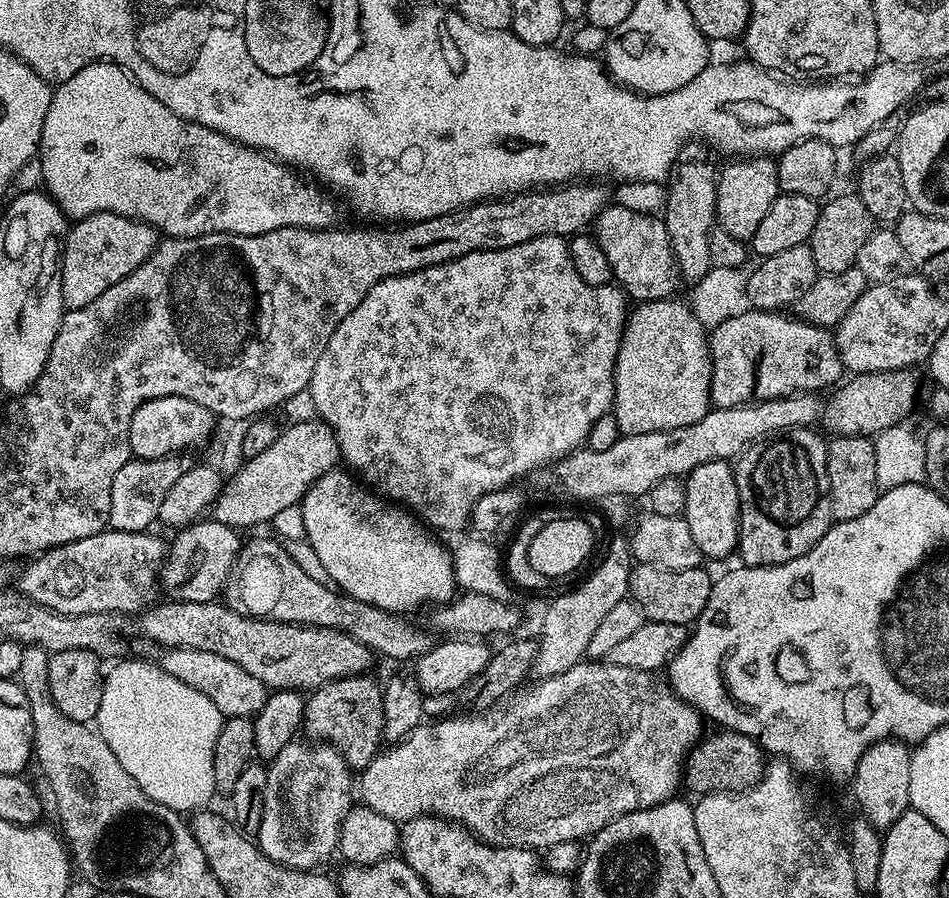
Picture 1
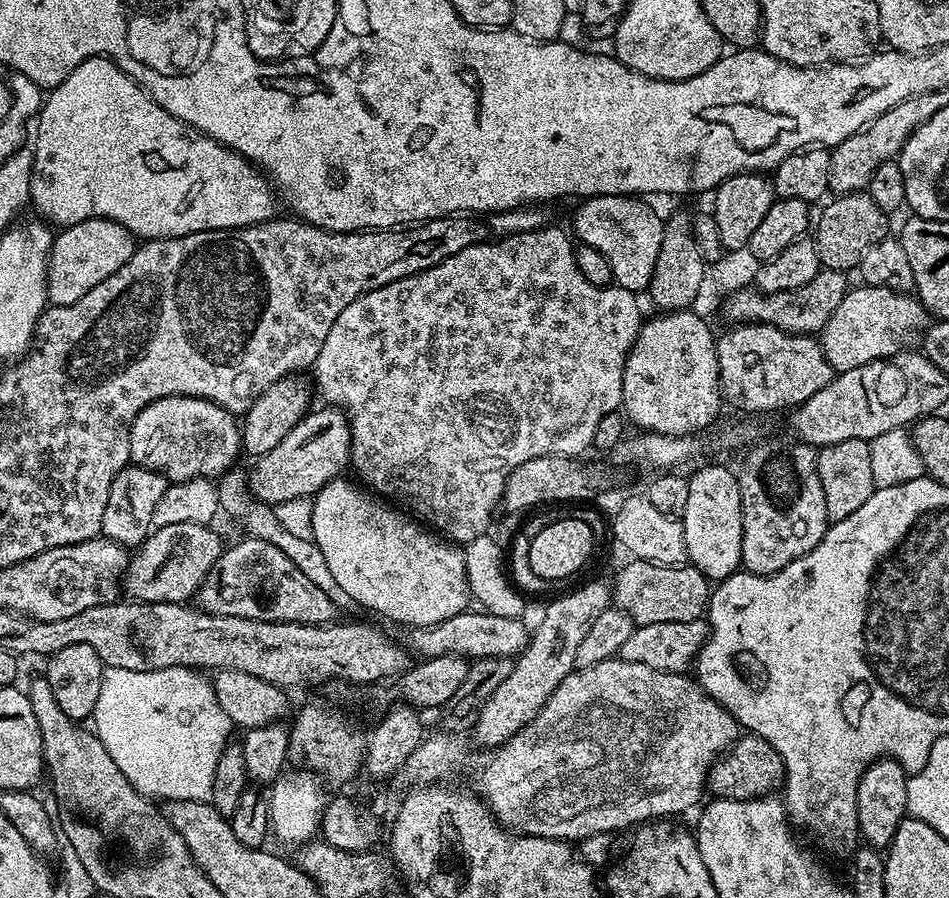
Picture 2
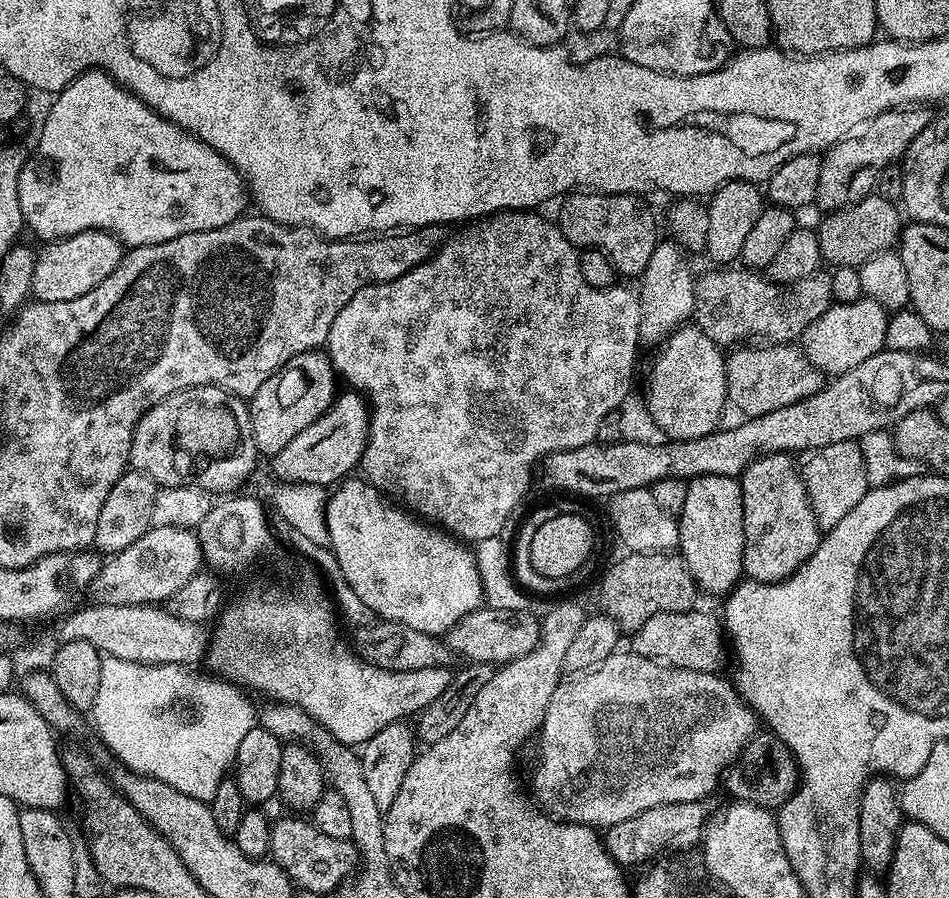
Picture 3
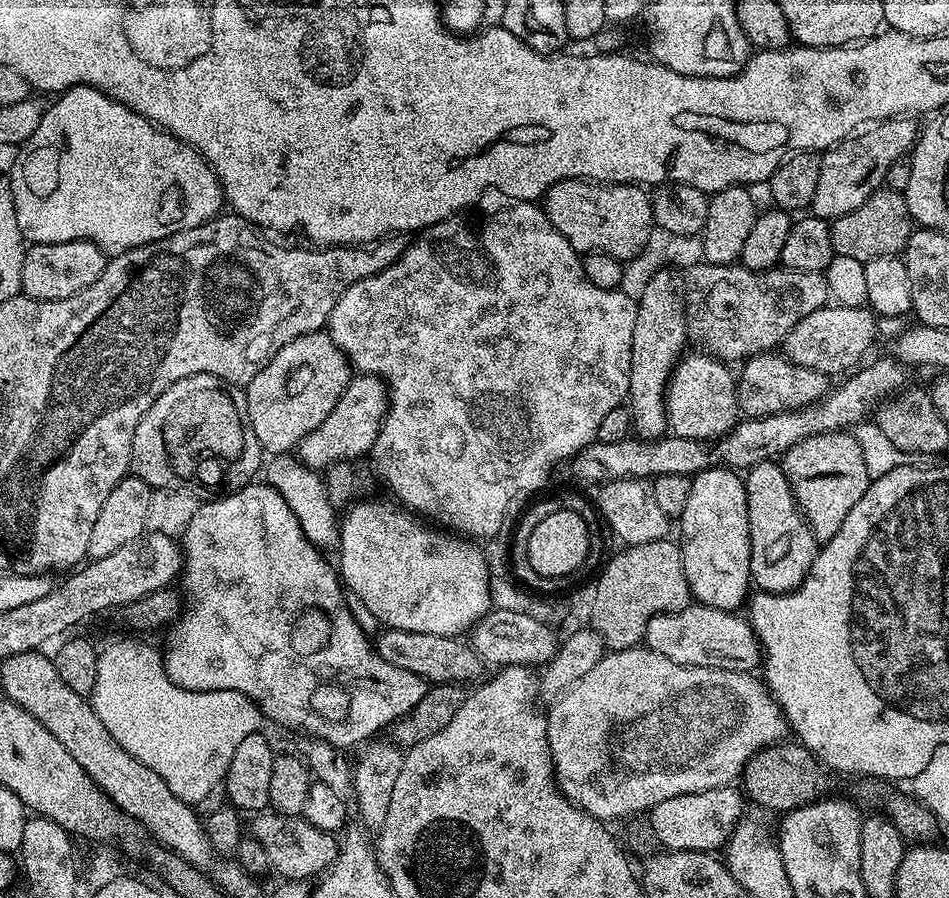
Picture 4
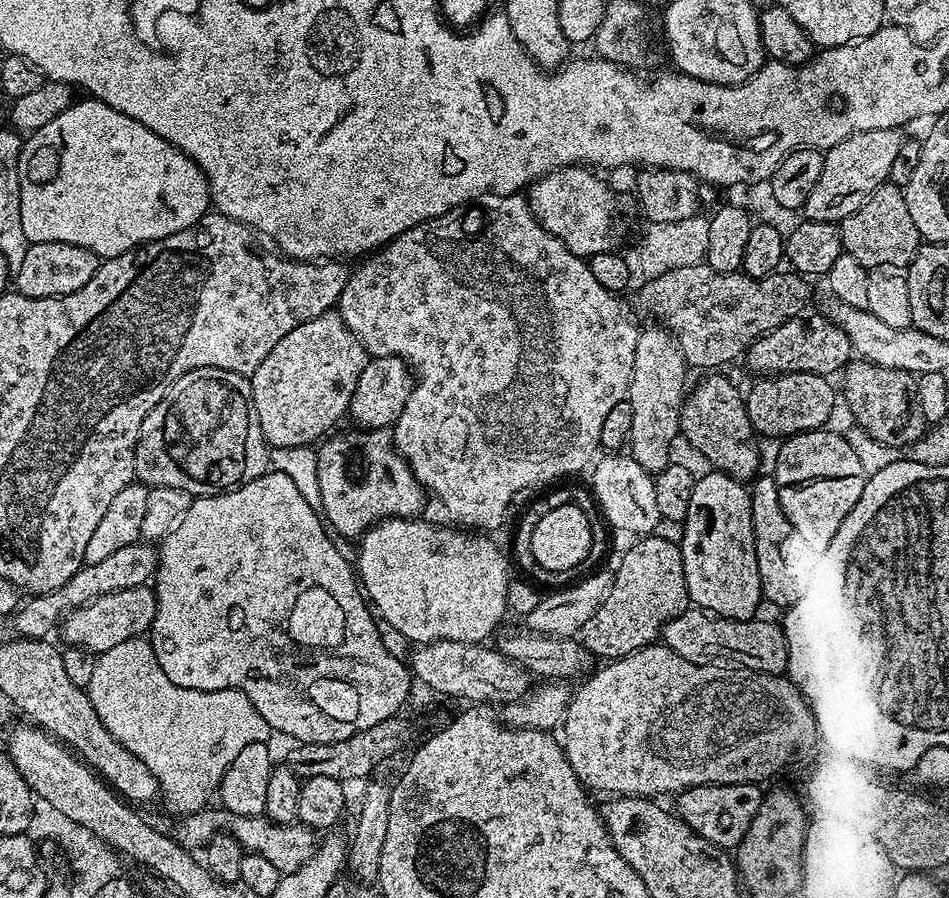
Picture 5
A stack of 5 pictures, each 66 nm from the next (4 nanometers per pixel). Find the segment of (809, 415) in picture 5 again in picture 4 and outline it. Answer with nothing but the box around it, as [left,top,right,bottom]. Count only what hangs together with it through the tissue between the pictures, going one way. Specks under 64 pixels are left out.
[736,350,830,417]

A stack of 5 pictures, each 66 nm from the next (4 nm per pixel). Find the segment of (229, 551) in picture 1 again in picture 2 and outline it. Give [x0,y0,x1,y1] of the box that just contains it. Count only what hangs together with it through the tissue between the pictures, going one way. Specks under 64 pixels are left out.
[122,522,222,604]

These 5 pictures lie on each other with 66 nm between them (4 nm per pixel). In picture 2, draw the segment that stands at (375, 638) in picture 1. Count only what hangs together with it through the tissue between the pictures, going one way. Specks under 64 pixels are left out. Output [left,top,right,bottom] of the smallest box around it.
[194,535,530,660]

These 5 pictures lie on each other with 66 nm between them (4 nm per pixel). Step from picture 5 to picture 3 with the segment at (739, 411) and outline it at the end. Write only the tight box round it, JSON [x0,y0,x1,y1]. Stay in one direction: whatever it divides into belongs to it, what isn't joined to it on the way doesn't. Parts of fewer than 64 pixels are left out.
[644,322,728,440]

